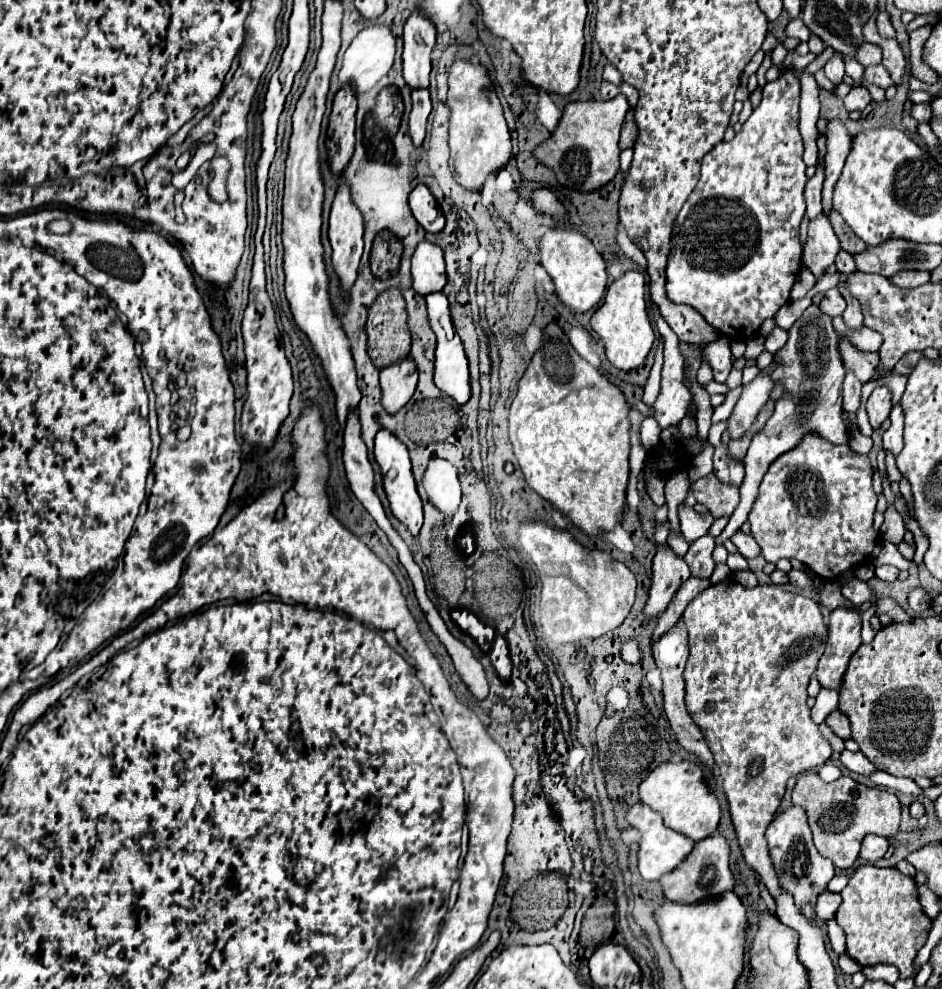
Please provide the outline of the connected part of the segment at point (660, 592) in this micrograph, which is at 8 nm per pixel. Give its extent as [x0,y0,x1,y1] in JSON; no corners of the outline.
[645,545,691,617]

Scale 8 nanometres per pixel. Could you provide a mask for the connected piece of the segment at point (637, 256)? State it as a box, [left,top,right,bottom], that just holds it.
[617,225,647,267]

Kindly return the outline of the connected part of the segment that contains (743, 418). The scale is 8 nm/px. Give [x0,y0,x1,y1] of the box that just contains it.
[727,369,777,439]

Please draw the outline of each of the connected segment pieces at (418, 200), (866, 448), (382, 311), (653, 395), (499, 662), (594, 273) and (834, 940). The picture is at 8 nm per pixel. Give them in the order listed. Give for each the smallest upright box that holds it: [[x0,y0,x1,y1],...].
[[409,185,445,233],[849,429,873,453],[367,289,411,369],[643,337,663,407],[489,635,511,681],[541,227,607,313],[827,921,845,955]]

